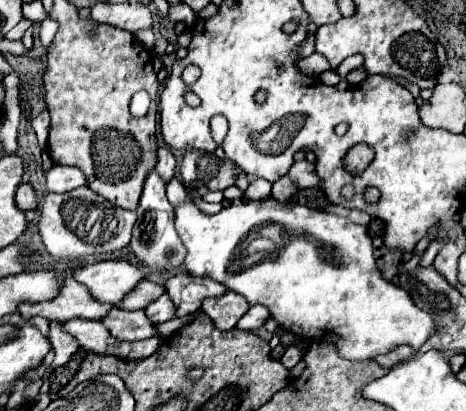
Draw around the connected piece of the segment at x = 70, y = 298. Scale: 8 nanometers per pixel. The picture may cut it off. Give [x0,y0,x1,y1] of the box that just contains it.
[21,279,115,321]

